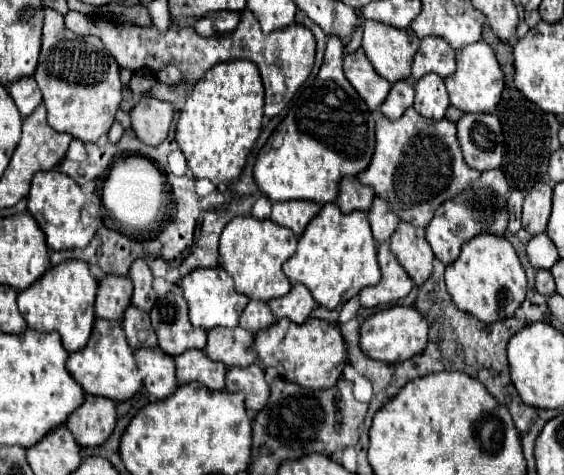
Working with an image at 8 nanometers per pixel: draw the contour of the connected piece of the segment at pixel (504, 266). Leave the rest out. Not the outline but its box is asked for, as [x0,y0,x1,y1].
[446,233,526,323]

